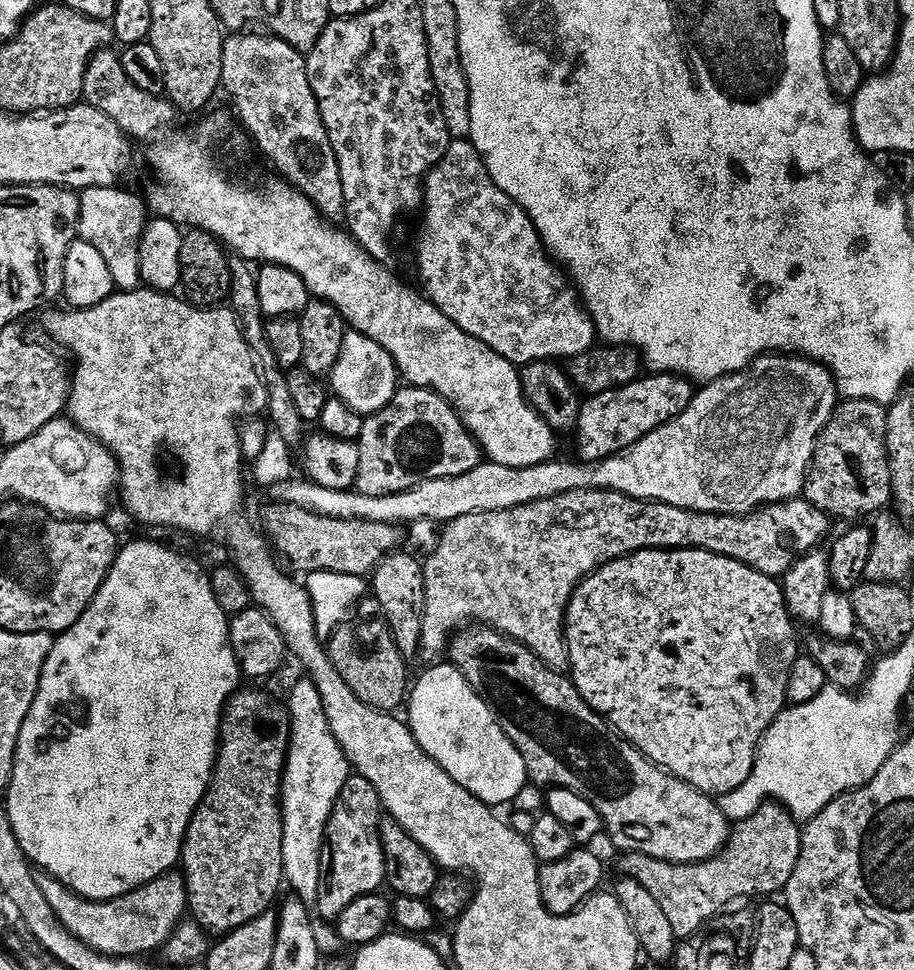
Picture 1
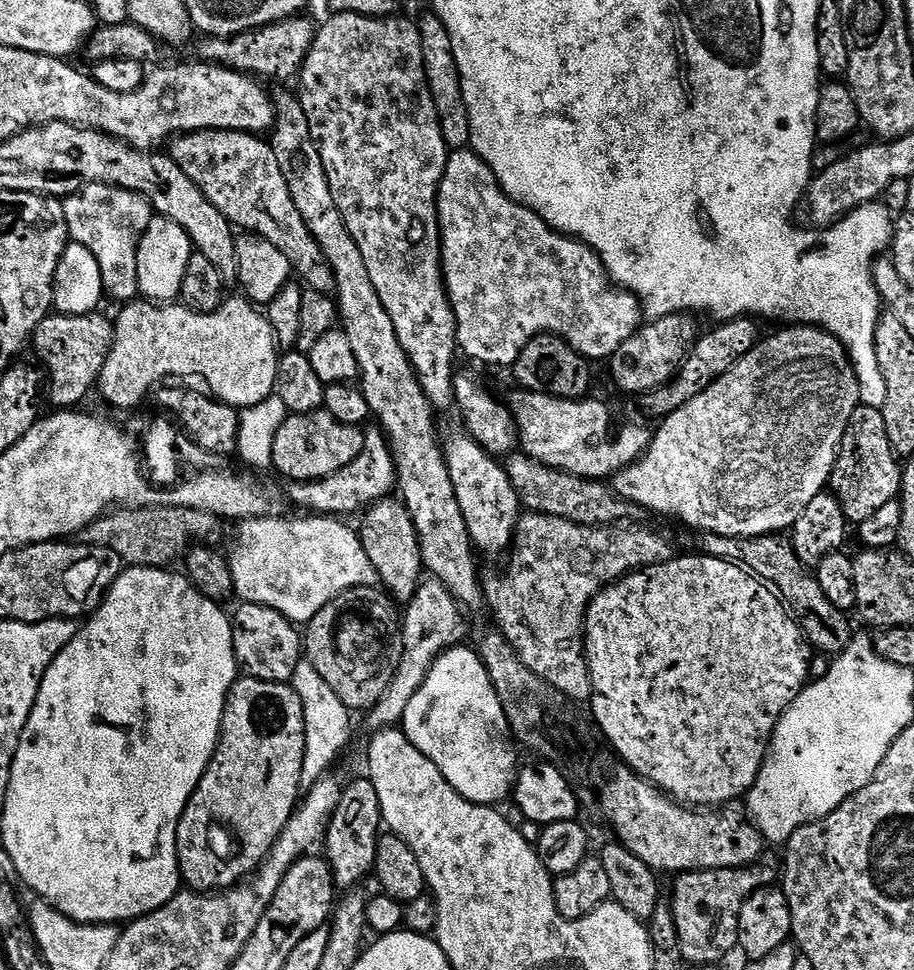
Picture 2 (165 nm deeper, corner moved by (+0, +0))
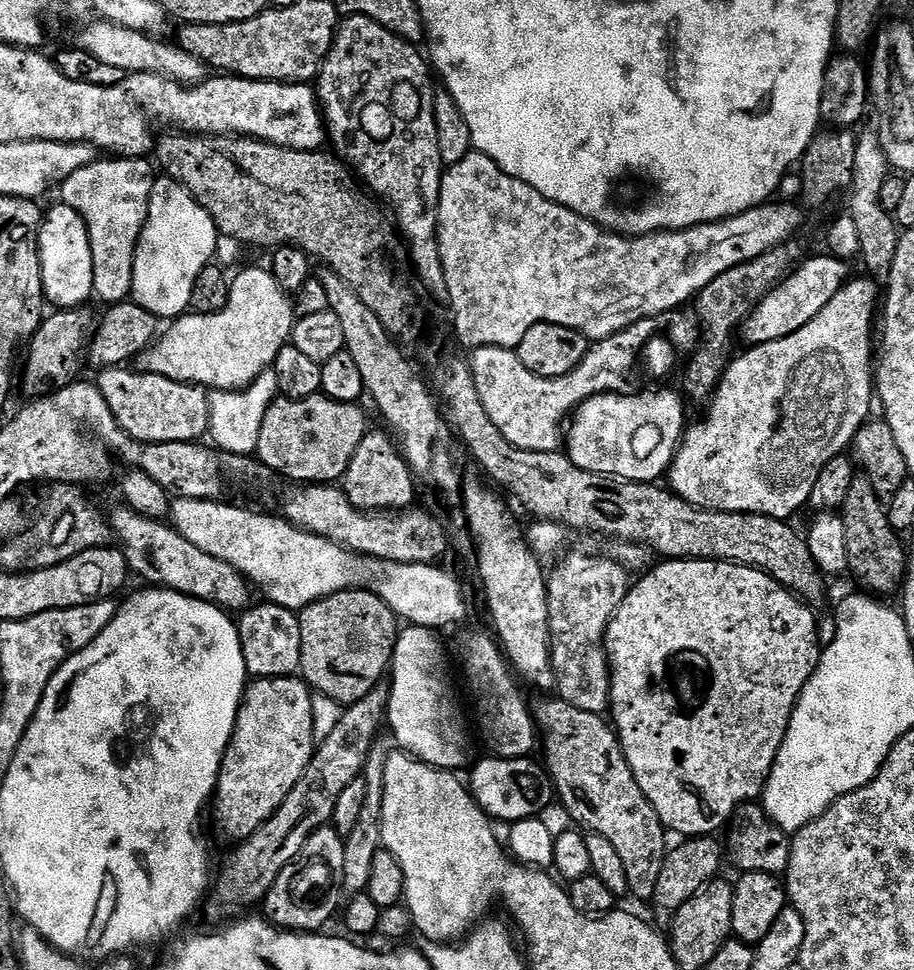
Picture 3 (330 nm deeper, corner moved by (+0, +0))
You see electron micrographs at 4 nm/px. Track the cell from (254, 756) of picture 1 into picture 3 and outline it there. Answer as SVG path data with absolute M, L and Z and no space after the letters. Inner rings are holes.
M295 675L275 676L273 680L253 679L244 689L240 713L236 716L236 729L232 741L224 751L224 767L220 770L220 782L214 797L216 824L228 840L246 842L286 802L290 790L302 778L306 766L310 766L312 754L318 747L314 734L312 713L313 691L303 679Z

